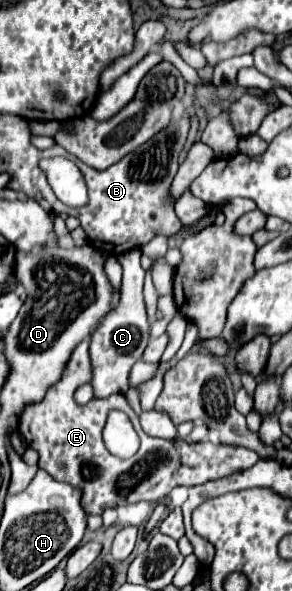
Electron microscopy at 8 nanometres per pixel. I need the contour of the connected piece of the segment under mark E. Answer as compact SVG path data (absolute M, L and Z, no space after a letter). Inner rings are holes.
M88 339L82 341L70 355L62 377L48 387L46 397L42 401L30 403L26 405L26 409L20 415L20 433L24 437L24 441L28 443L28 447L36 449L40 453L40 461L38 467L46 469L52 477L56 477L58 481L70 483L72 487L82 491L82 507L86 513L90 515L100 515L106 507L118 507L118 505L130 505L130 503L138 503L140 499L144 501L160 501L164 499L174 487L178 485L200 485L206 483L210 479L218 479L224 475L230 475L238 469L248 469L250 465L254 465L254 461L258 461L258 455L246 447L238 447L238 445L222 445L222 443L186 443L184 439L176 437L176 439L160 439L160 437L150 437L142 431L138 415L134 413L134 409L128 405L126 397L122 393L118 395L110 395L106 399L94 399L90 403L86 403L84 407L74 403L74 391L77 384L85 384L87 380L92 378L91 365L88 349ZM110 409L122 409L126 411L126 415L132 419L136 433L140 435L140 451L136 451L136 455L132 455L130 459L120 459L114 457L104 441L102 441L102 429L106 423L106 415Z

